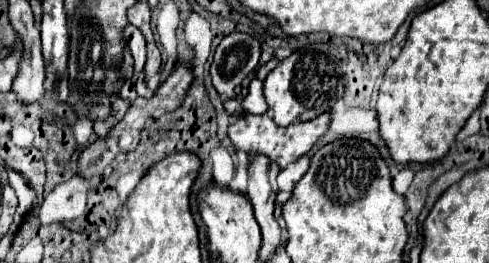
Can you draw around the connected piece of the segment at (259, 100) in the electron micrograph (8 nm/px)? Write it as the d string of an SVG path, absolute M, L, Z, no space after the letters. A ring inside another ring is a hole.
M252 79L250 87L248 87L248 95L244 97L242 105L244 105L246 113L266 113L268 111L260 79Z

